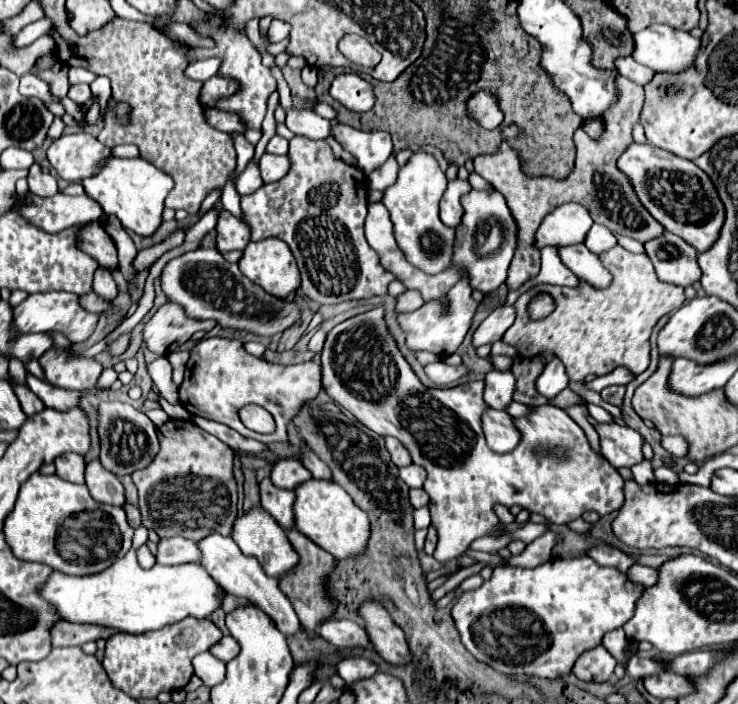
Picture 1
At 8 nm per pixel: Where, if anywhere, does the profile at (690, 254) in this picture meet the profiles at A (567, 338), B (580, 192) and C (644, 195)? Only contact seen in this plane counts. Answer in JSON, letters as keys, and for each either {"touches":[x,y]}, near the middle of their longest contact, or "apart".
{"A":{"touches":[656,273]},"B":{"touches":[654,237]},"C":{"touches":[683,239]}}

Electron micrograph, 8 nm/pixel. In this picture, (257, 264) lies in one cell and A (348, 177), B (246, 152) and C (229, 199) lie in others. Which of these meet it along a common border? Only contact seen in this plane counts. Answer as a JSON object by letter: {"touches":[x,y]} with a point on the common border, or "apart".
{"A":{"touches":[290,251]},"B":"apart","C":"apart"}

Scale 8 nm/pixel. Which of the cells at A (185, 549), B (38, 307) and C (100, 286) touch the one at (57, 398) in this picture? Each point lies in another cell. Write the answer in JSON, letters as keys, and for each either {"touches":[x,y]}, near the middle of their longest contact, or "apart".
{"A":"apart","B":"apart","C":"apart"}

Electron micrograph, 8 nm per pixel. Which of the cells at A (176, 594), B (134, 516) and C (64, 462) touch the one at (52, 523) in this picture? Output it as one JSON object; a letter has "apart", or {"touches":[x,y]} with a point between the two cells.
{"A":{"touches":[93,573]},"B":{"touches":[127,519]},"C":{"touches":[68,480]}}

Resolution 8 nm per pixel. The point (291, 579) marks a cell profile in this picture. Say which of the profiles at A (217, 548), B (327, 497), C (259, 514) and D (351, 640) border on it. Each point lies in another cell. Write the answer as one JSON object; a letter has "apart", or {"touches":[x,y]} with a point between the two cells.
{"A":{"touches":[290,603]},"B":{"touches":[314,542]},"C":{"touches":[294,551]},"D":{"touches":[321,623]}}

